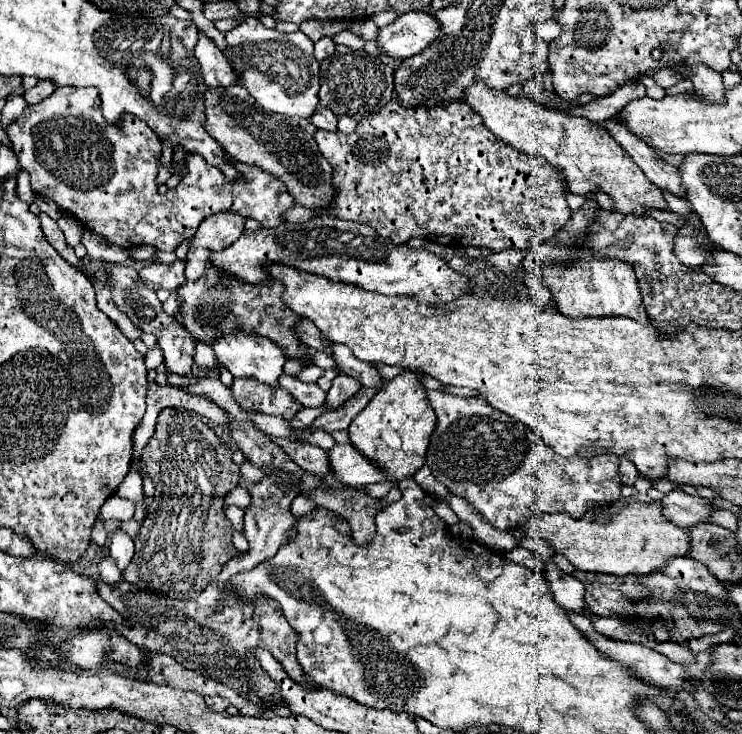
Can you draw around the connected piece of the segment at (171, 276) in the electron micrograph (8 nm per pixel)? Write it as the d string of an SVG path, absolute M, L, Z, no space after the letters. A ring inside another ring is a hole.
M175 260L173 264L153 262L145 266L139 274L153 290L177 290L181 284L185 284L185 260Z

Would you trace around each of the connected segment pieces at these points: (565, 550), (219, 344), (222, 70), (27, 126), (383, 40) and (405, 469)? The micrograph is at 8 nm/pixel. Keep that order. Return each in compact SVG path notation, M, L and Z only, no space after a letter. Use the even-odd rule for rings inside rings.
M639 494L631 500L617 500L609 508L619 510L605 514L603 522L595 518L575 520L569 514L541 514L529 518L517 528L525 538L547 540L553 546L555 554L563 554L577 570L605 572L615 576L651 574L663 568L669 558L685 556L685 552L689 550L687 530L665 520L661 516L659 502Z
M225 332L211 344L217 360L229 368L235 378L255 378L269 386L277 386L277 378L283 374L285 356L281 356L281 348L273 344L273 340L265 336L245 336L237 332Z
M199 32L195 44L195 58L201 64L203 80L207 86L231 86L237 82L227 58L205 32Z
M65 86L65 88L57 88L51 96L47 96L45 100L41 100L41 104L35 104L35 106L27 106L25 112L13 120L9 126L7 126L7 138L11 142L11 148L15 152L15 156L19 158L19 164L21 168L31 176L31 190L37 194L37 196L47 196L49 200L53 200L61 210L67 210L69 214L73 214L85 228L97 232L99 236L103 236L109 244L117 244L117 246L123 246L123 248L133 248L133 246L139 246L139 244L153 244L157 246L157 250L165 250L165 252L171 252L175 250L183 240L191 238L193 232L197 232L199 224L211 216L211 214L217 214L217 212L225 212L225 210L231 210L231 212L239 212L241 216L245 218L255 218L263 228L277 228L283 220L281 216L293 208L293 196L289 196L289 192L285 192L285 184L281 184L281 180L277 180L275 176L269 176L269 172L261 172L261 168L253 168L253 164L241 164L239 160L233 160L233 164L237 164L237 170L239 172L245 172L245 176L249 176L249 184L241 184L239 180L233 180L233 184L225 184L225 176L221 176L221 170L219 168L213 168L209 164L205 164L205 160L201 160L201 156L189 156L189 166L187 166L187 174L183 176L183 180L179 182L177 188L171 188L167 190L165 194L159 194L159 186L157 186L157 172L159 172L159 158L161 158L161 140L157 140L157 134L143 122L143 120L137 120L135 116L123 116L121 118L121 124L109 124L103 116L101 116L101 98L97 96L97 88L73 88L73 86Z
M407 12L397 16L397 20L379 30L379 46L391 58L409 58L429 48L441 36L441 24L437 18L425 12Z
M405 370L389 380L349 426L351 444L369 460L385 468L389 472L389 480L409 478L423 466L429 436L433 434L433 426L437 426L437 416L431 412L429 400L425 400L427 390L421 376L423 372Z

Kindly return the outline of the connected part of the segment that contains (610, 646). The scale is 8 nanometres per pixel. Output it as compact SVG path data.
M565 612L565 614L567 614L567 618L569 618L569 622L571 622L579 632L583 632L583 636L585 636L605 658L609 658L609 660L613 660L613 662L617 662L617 664L629 668L629 672L633 672L633 674L635 674L639 680L643 680L645 684L653 684L653 686L657 686L657 688L669 688L669 686L685 688L683 684L685 684L685 680L689 680L689 676L685 674L685 668L683 668L681 664L671 662L669 658L661 656L659 652L653 652L651 648L645 648L645 646L639 646L639 644L633 644L633 642L623 642L623 640L609 640L609 638L601 636L599 632L595 632L591 620L589 620L585 614L581 614L581 612Z

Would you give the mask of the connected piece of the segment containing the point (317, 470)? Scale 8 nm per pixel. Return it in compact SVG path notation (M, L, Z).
M273 438L273 440L277 444L281 444L283 450L289 454L289 458L295 460L309 474L313 474L321 480L333 474L333 472L329 472L329 458L327 458L327 452L323 448L311 446L311 444L297 446L297 442L291 442L291 440L285 440L285 438Z

